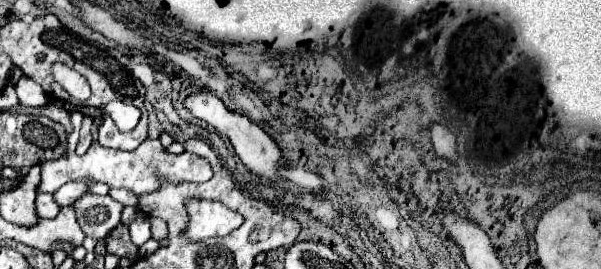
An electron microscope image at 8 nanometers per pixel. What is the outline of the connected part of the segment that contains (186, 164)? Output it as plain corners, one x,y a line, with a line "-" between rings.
75,111
75,126
73,133
67,137
65,153
59,159
53,159
53,161
47,161
47,163
41,165
41,183
39,183
39,191
37,193
55,193
61,185
65,185
69,181
81,181
85,177
95,177
95,181
103,181
109,187
131,189
135,195
149,193
149,191
155,191
159,187
157,171
161,171
161,175
167,181
173,181
173,183
179,183
179,181
205,183
205,181
209,181
213,177
213,169
211,169
211,165
203,157
197,157
193,153
171,155
171,153
167,153
163,149
159,139
145,139
133,151
109,149
109,147
103,147
97,141
93,141
93,145
89,147
89,151
85,155
77,155
75,153
77,134
79,134
83,117
82,113

